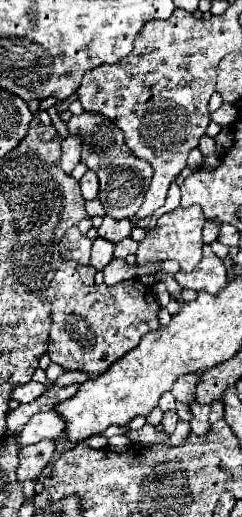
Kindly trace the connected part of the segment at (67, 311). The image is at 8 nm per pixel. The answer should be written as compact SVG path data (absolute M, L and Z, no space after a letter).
M61 269L61 275L55 275L53 281L49 283L45 295L51 303L51 335L49 335L49 349L47 349L47 355L51 357L53 363L59 363L65 371L87 371L87 373L93 373L99 375L103 371L107 371L107 367L111 363L115 363L119 357L123 357L127 351L131 351L133 347L137 347L139 339L149 333L149 331L157 331L161 329L159 325L159 305L153 297L153 291L151 287L143 285L143 283L135 283L133 279L129 281L123 281L123 283L117 283L113 287L101 283L101 285L83 285L83 283L73 283L73 279L77 277L67 277L65 283L63 283L63 271Z

